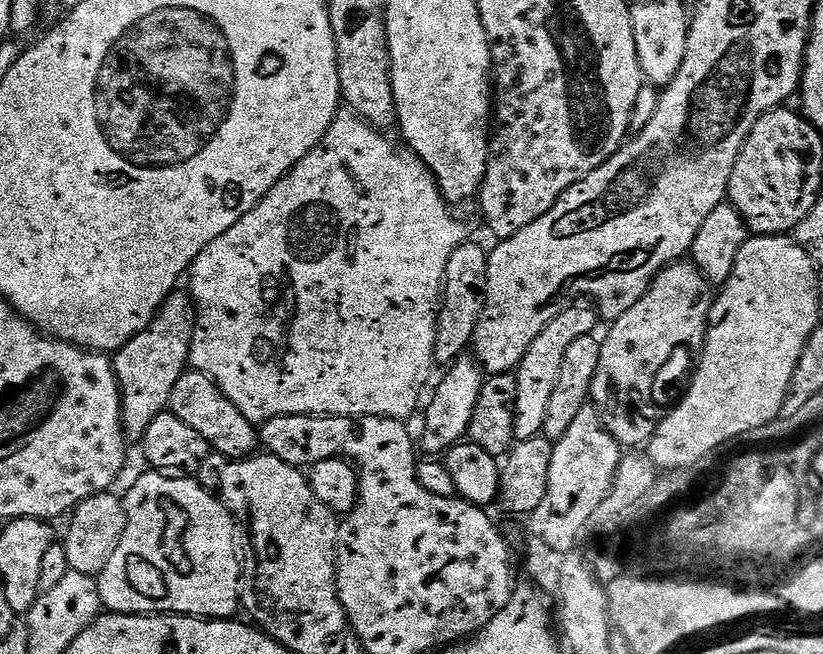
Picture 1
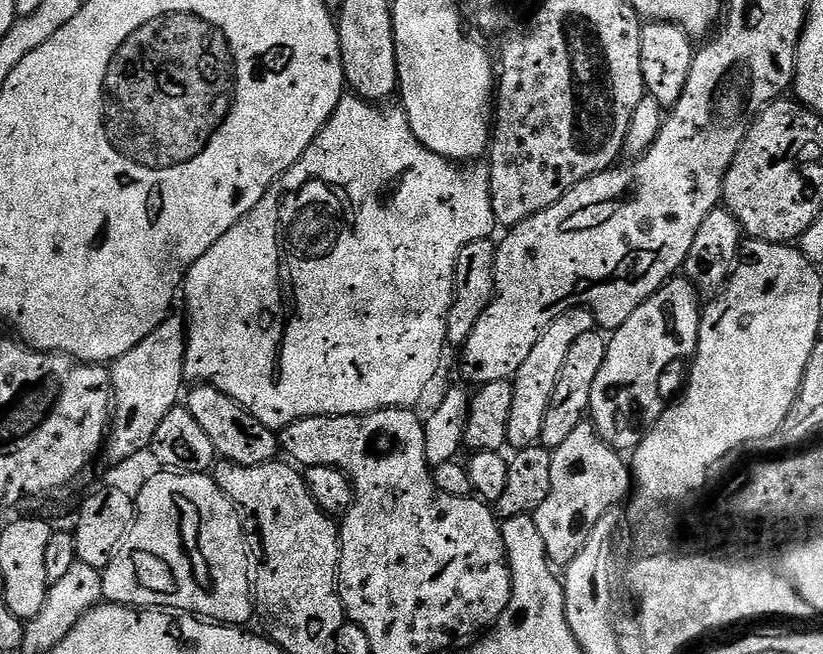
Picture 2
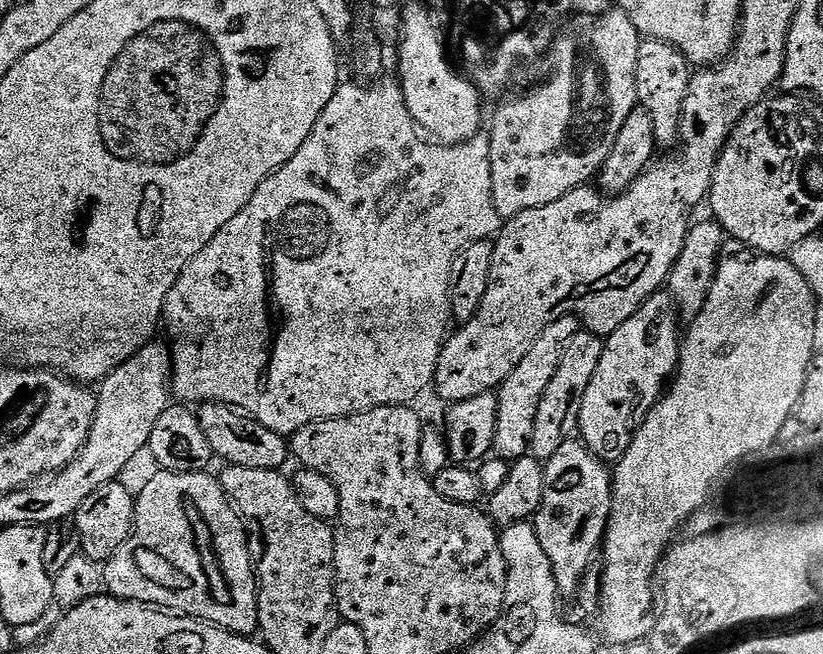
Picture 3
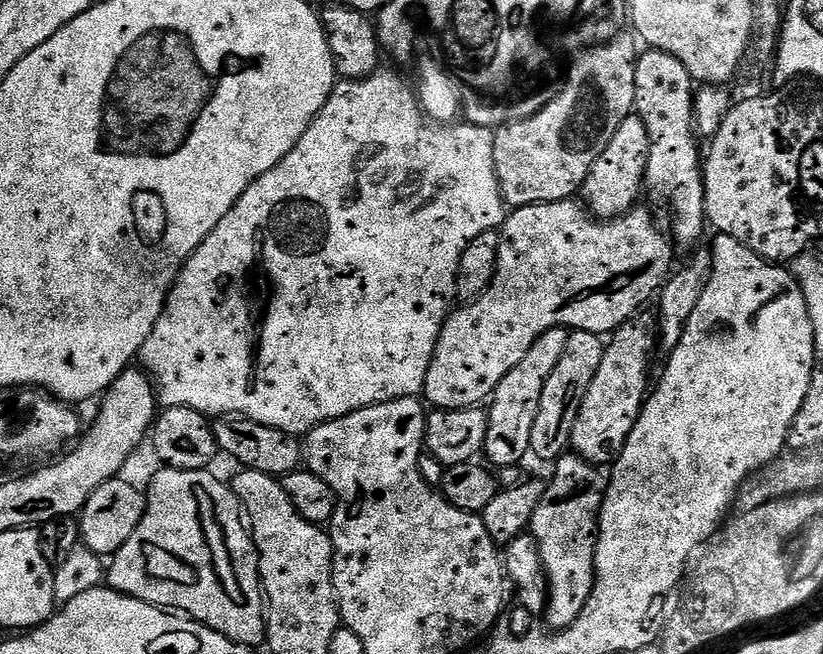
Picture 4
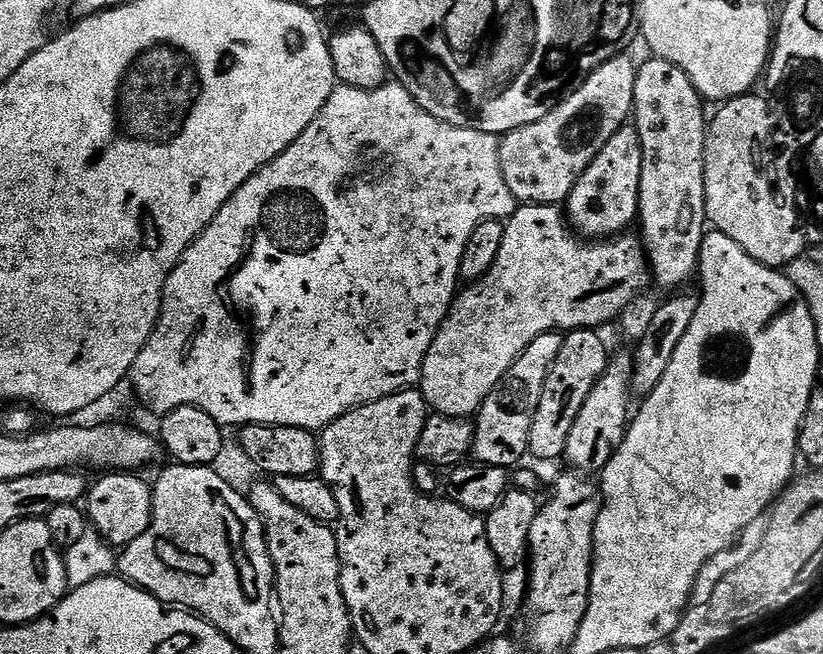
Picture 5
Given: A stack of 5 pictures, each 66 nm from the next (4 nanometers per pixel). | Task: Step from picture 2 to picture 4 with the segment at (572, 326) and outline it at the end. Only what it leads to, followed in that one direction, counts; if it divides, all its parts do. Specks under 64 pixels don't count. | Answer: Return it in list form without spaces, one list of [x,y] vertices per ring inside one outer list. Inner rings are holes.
[[[551,328],[526,350],[526,358],[498,382],[495,392],[490,397],[487,405],[488,429],[486,430],[486,442],[484,443],[483,455],[488,456],[487,463],[501,468],[515,468],[521,462],[520,459],[531,453],[530,430],[534,430],[534,418],[538,415],[538,402],[542,402],[542,386],[546,378],[558,366],[562,354],[566,354],[566,342],[568,341],[569,329]]]

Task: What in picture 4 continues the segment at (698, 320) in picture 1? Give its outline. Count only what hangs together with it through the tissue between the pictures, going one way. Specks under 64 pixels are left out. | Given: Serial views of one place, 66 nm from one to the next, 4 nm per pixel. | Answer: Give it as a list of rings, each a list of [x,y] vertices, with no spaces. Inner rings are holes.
[[[637,315],[611,333],[604,346],[598,374],[594,374],[594,382],[590,382],[586,398],[582,398],[582,410],[578,410],[578,418],[574,418],[570,448],[589,464],[615,464],[630,438],[630,430],[644,409],[645,399],[650,392],[648,367],[652,364],[652,351],[655,353],[658,348],[657,321],[644,315]]]

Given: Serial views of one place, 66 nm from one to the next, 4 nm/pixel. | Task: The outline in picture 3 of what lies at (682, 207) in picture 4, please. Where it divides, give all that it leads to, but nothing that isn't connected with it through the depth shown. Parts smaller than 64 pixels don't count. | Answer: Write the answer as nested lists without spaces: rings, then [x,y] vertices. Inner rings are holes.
[[[649,39],[641,43],[636,71],[636,98],[639,107],[644,108],[654,122],[656,143],[661,149],[677,147],[680,140],[680,119],[684,117],[684,100],[688,96],[693,75],[687,58],[674,45]]]

